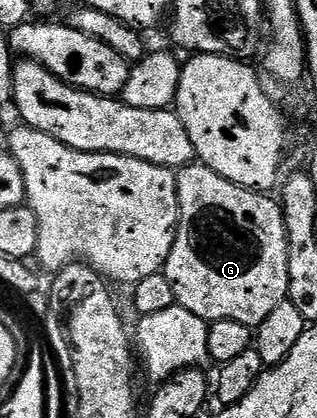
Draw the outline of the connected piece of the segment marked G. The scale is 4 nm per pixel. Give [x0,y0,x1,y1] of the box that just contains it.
[162,164,288,328]

